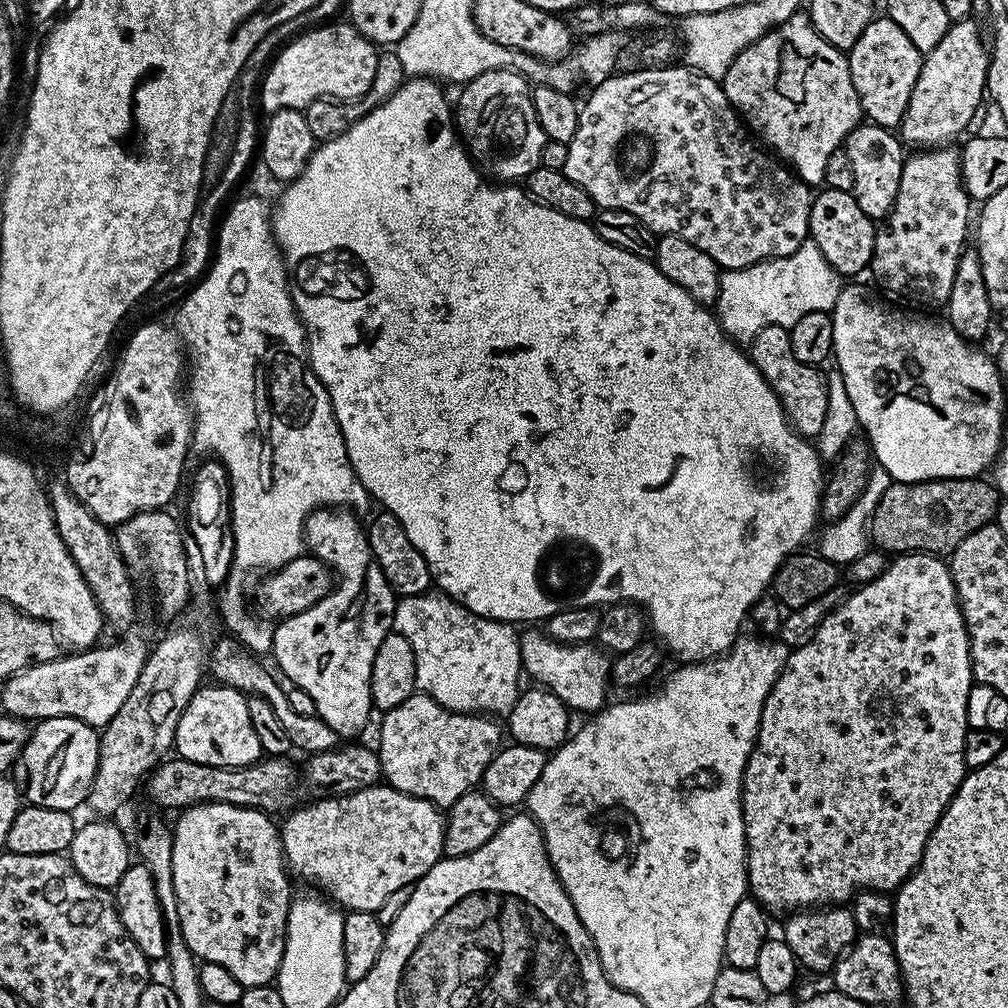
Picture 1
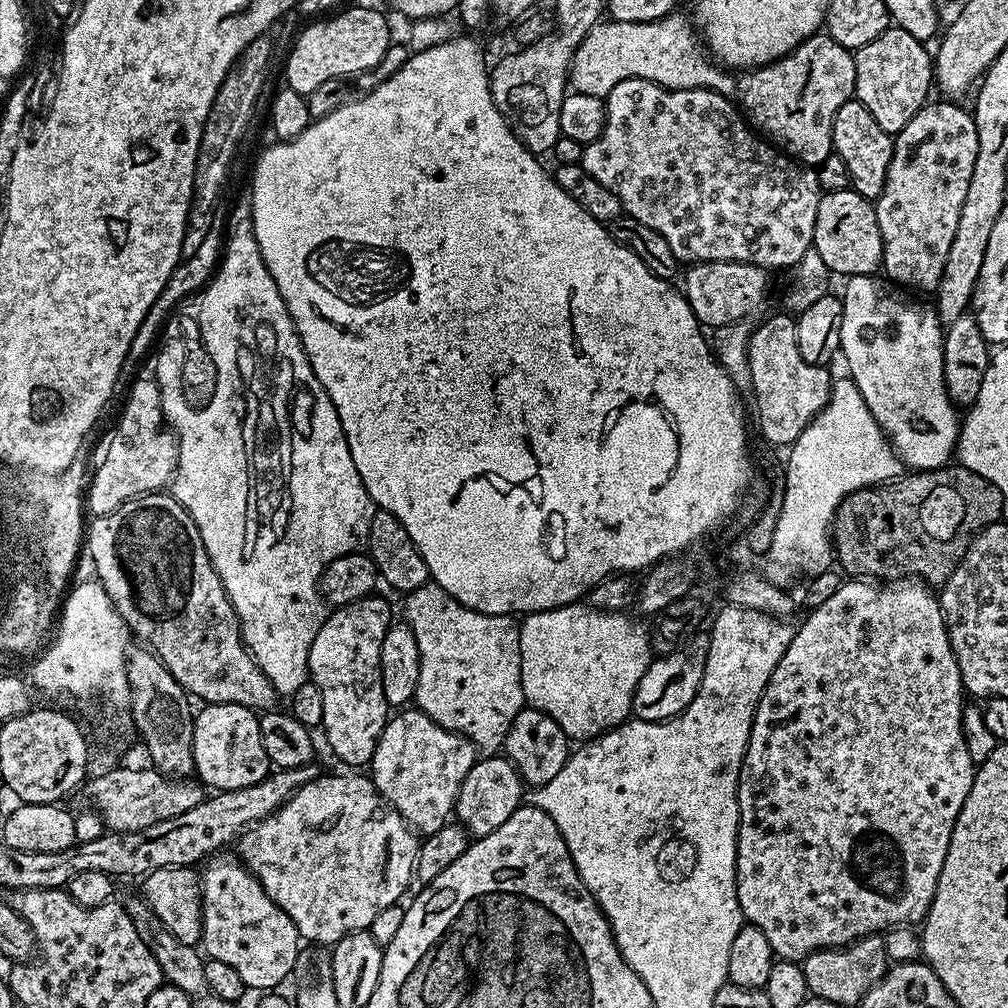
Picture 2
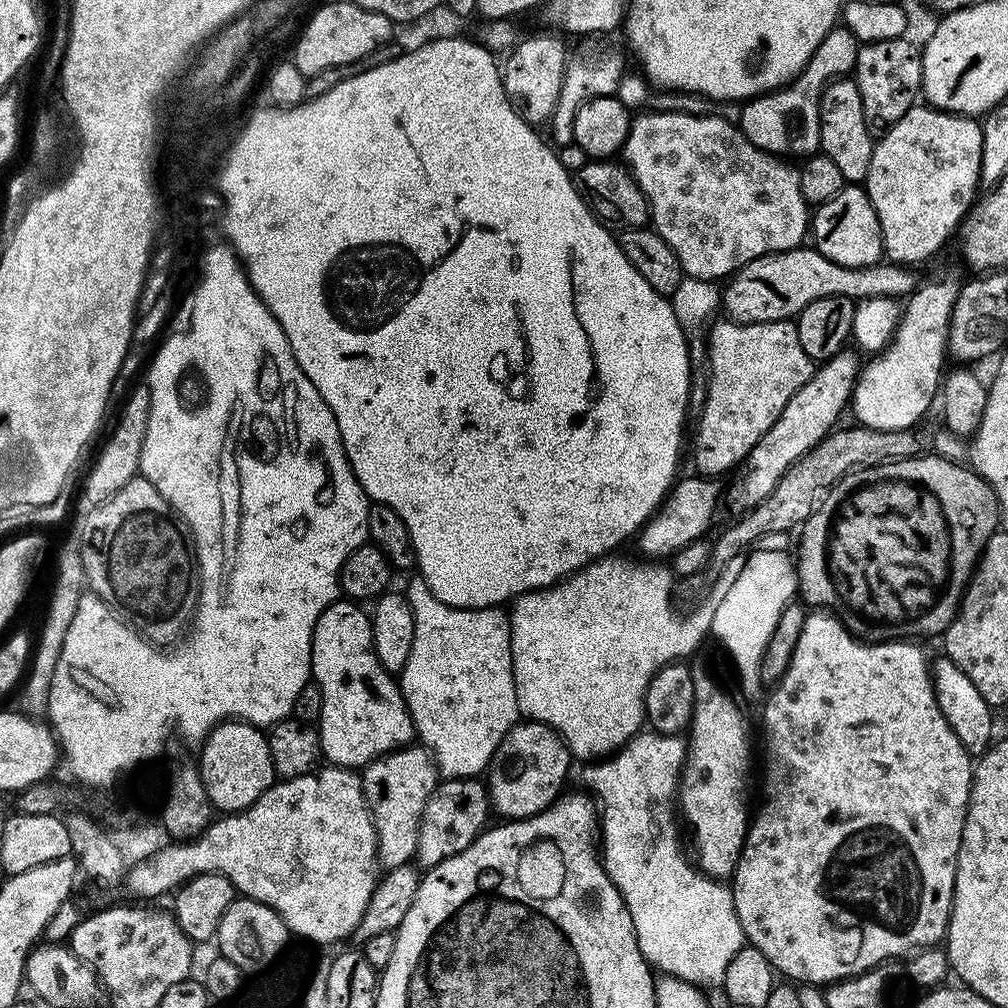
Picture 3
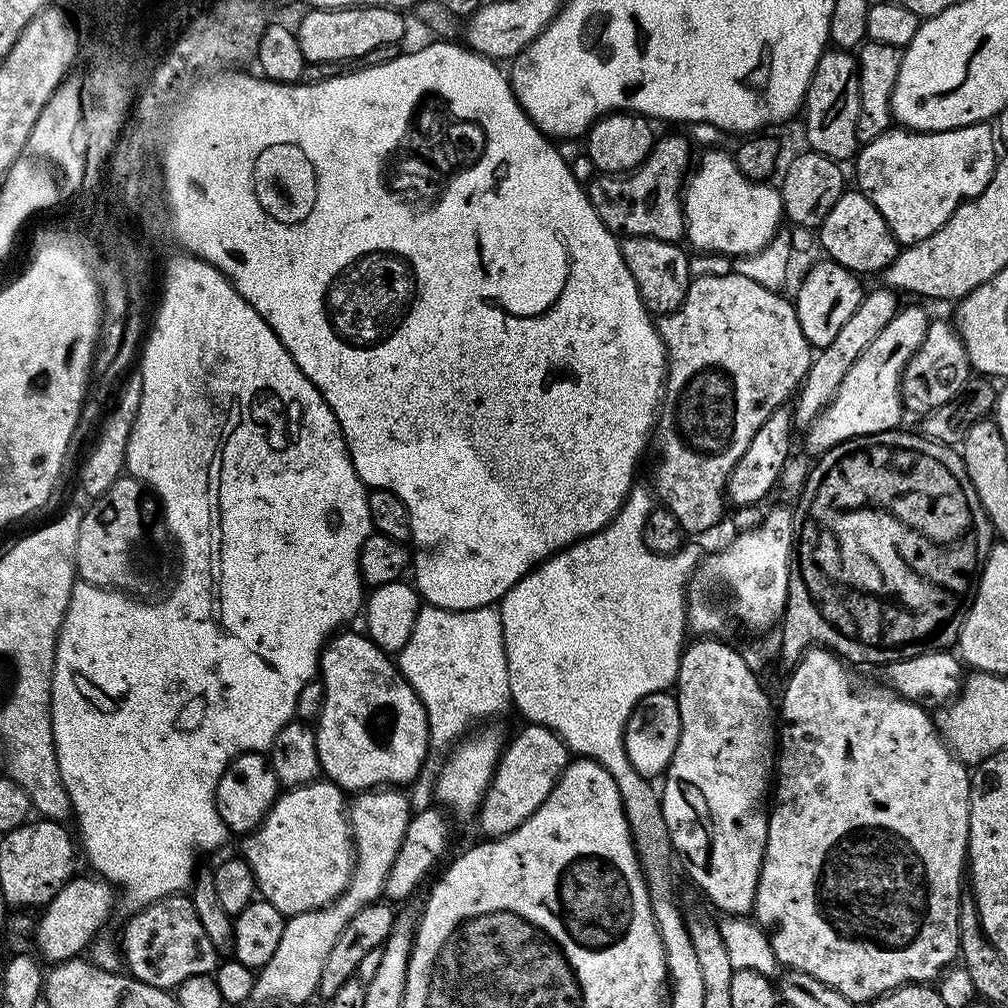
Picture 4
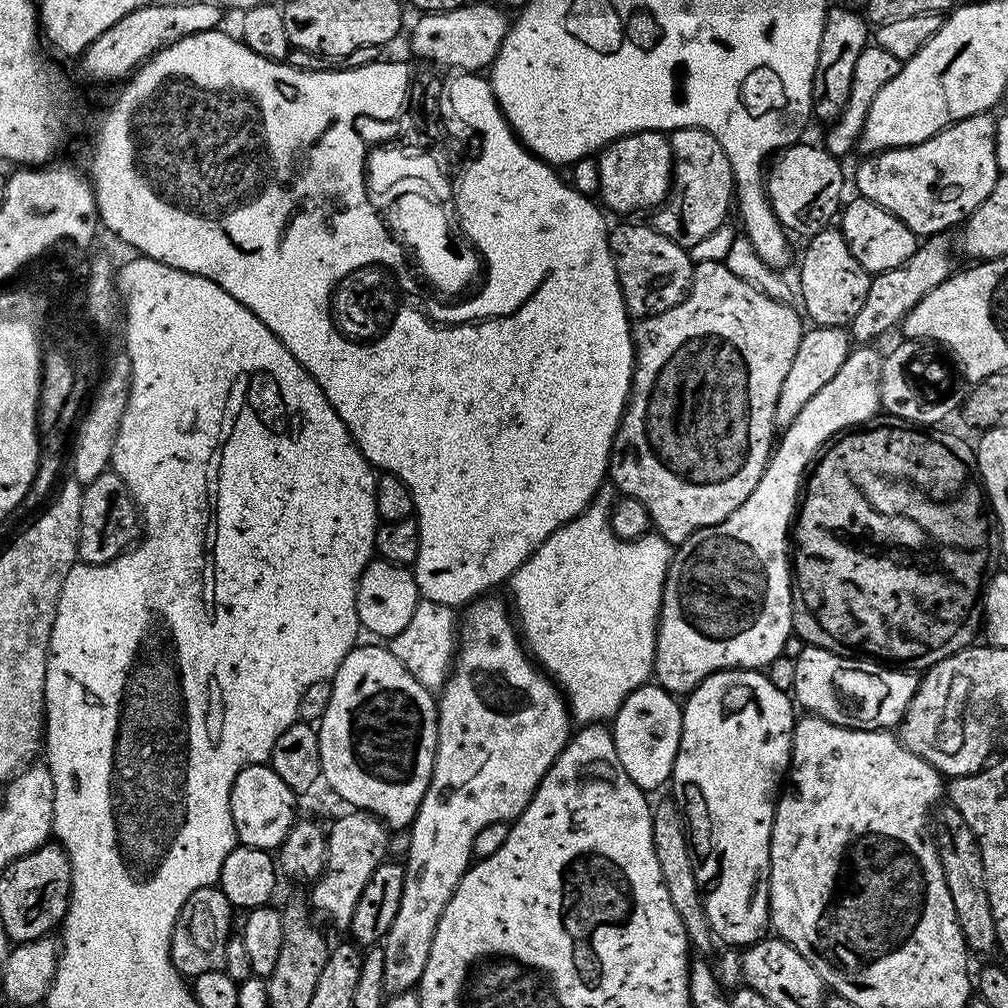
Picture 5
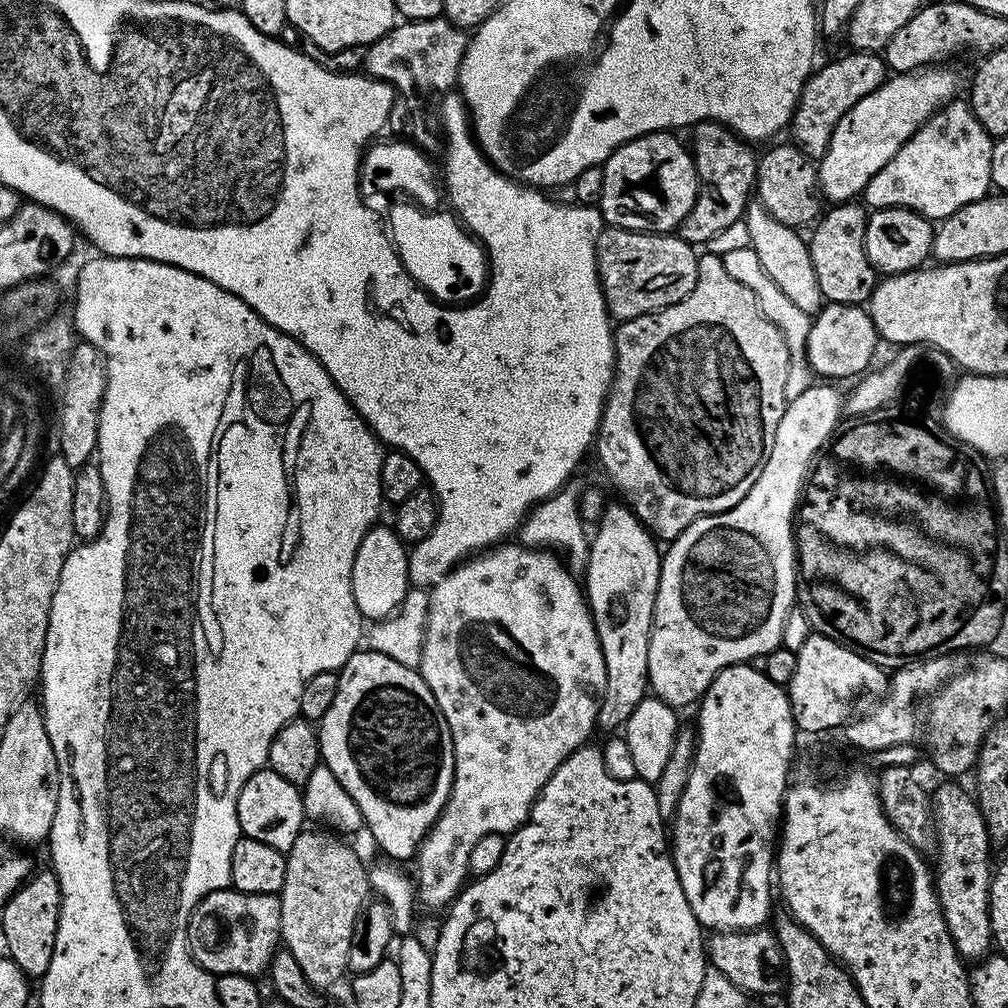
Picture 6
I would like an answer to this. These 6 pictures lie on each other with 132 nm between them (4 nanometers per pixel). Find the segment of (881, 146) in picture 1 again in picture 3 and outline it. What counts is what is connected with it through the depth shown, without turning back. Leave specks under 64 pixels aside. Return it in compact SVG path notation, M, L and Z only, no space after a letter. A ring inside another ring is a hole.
M841 78L833 80L822 94L820 103L820 147L819 151L835 162L842 178L852 186L859 185L870 170L873 133L866 122L862 110L862 94L858 94L855 79Z

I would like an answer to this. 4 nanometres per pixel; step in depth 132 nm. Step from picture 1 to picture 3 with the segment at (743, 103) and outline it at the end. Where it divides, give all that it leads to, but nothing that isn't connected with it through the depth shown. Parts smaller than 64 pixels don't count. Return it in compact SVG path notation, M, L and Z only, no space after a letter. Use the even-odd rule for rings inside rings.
M837 26L828 31L826 38L822 38L818 50L814 50L810 62L806 62L804 69L789 84L777 88L775 92L768 92L764 96L755 96L753 100L747 101L741 107L744 109L740 112L738 126L744 131L744 137L750 142L754 142L754 146L772 153L773 156L807 158L813 155L820 147L820 103L824 89L833 80L847 77L855 69L860 46L860 41L854 38L854 34L848 28Z

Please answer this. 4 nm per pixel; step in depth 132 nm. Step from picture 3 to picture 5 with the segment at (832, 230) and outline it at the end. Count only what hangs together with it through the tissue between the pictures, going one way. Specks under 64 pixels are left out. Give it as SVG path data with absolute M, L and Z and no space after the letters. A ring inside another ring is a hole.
M857 195L856 200L852 200L843 205L838 216L838 227L841 234L846 238L846 246L850 246L850 254L858 258L858 266L862 266L870 274L894 270L894 266L902 266L916 252L918 247L918 237L894 214L882 210L874 202L870 202L866 197Z

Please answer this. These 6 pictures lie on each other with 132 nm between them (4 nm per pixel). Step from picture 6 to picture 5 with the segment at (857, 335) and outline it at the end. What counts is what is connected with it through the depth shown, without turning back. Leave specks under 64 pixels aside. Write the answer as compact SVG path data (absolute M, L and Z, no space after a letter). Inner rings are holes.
M812 326L805 331L804 336L800 339L798 354L794 354L794 362L790 362L790 371L787 372L786 378L782 381L782 390L778 390L778 406L774 406L774 422L777 429L783 430L798 418L802 406L842 370L842 366L848 360L850 351L850 336L844 328L822 328Z

